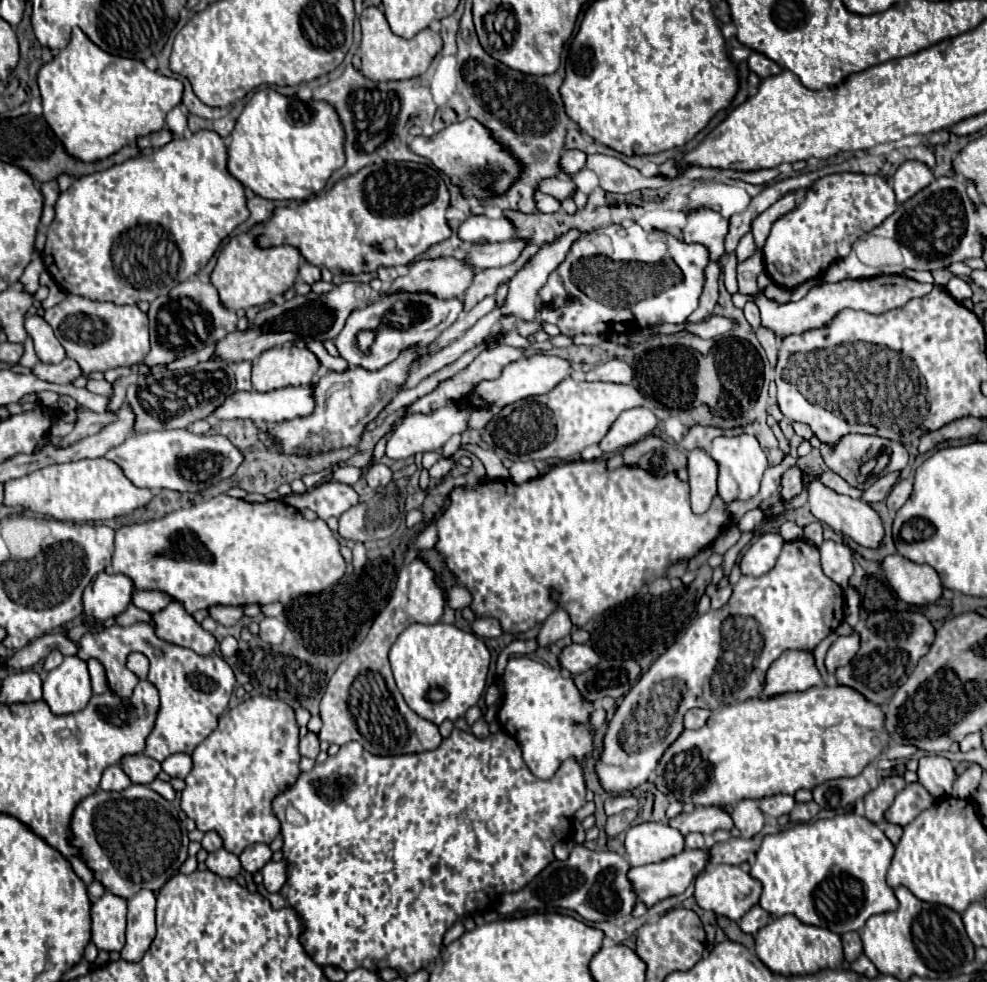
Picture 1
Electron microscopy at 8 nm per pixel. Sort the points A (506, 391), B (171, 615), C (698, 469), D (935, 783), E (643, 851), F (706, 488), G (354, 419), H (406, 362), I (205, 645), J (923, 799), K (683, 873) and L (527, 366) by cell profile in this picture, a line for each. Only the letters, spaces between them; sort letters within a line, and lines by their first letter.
A L
B I
C F
D
E
G H
J
K

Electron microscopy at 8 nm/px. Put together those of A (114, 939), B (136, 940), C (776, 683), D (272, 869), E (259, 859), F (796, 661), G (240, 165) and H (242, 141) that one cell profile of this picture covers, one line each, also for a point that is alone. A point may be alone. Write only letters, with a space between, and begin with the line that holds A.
A
B
C F
D
E
G H

